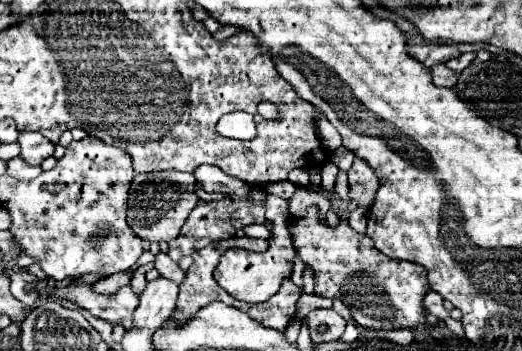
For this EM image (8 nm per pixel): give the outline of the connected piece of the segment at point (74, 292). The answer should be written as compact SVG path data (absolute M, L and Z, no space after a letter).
M68 286L68 288L48 288L48 294L58 298L74 300L86 308L92 316L104 318L112 324L122 324L124 328L132 326L132 312L138 306L138 296L130 286L118 290L114 296L102 296L90 290L90 286Z

